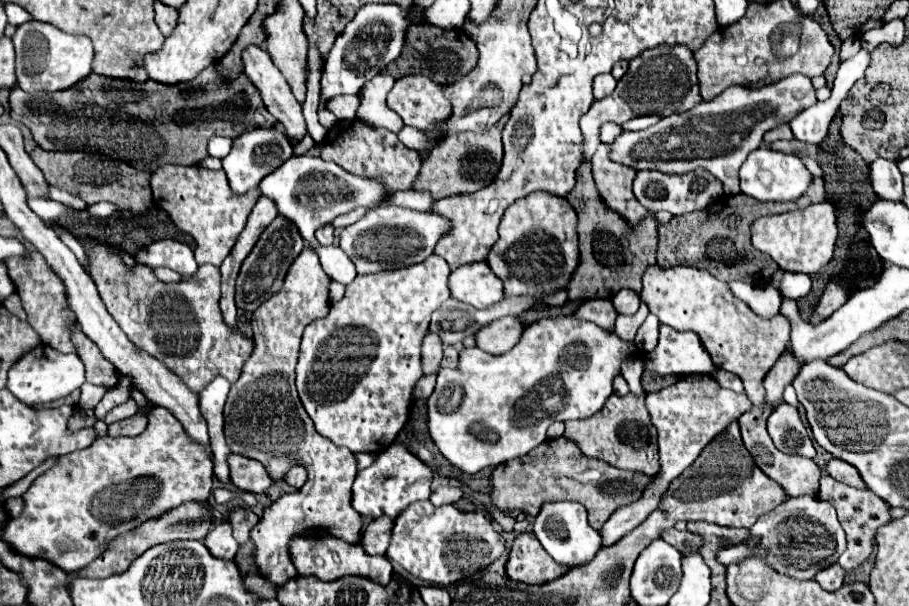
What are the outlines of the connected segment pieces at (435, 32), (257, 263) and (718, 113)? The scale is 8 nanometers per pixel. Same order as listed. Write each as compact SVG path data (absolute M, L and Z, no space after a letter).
M412 26L412 28L408 28L408 36L406 36L402 54L392 64L388 64L388 68L384 68L384 72L394 76L396 80L400 76L408 76L408 74L424 74L424 76L430 76L432 80L436 80L438 84L448 86L454 80L458 80L460 76L468 74L474 66L476 66L476 44L472 44L472 40L468 40L464 30L440 30L440 28L432 28L432 26Z
M276 216L272 224L266 226L266 230L260 234L260 240L240 266L236 278L236 308L244 312L254 312L262 302L266 302L272 294L276 294L282 288L290 264L296 260L302 248L304 248L304 238L300 236L298 228L288 218Z
M792 74L760 88L730 86L714 100L696 104L690 112L666 116L656 126L640 132L622 132L610 144L608 158L636 172L656 168L684 174L702 166L720 178L726 194L732 196L740 192L738 170L748 154L760 148L762 136L780 124L788 124L798 112L812 104L816 104L816 90L804 74Z

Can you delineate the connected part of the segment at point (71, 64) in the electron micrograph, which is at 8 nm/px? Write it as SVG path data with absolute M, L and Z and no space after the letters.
M30 20L28 24L16 28L12 42L16 48L18 86L28 94L66 90L92 72L92 42L84 36L64 34L50 24Z

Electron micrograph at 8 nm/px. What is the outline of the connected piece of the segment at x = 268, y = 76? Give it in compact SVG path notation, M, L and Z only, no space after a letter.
M248 46L242 54L242 60L244 60L244 72L250 78L250 82L258 88L258 92L262 96L262 102L268 108L268 112L276 118L276 122L280 122L286 128L286 134L290 136L290 140L294 144L302 142L302 138L306 136L306 122L304 122L304 116L302 116L302 106L292 96L292 90L290 90L288 82L284 80L282 72L272 64L272 58L268 56L268 52L258 48L258 46Z

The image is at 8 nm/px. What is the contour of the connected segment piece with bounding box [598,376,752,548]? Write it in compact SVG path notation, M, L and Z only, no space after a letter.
M684 376L676 384L662 388L658 392L652 392L646 396L646 406L652 416L652 424L658 430L658 446L660 446L660 472L654 476L654 482L650 488L646 488L644 496L630 506L624 506L616 510L606 524L598 530L602 536L602 546L616 544L622 536L626 536L632 528L640 526L650 512L660 504L662 494L666 492L668 484L680 476L702 452L702 448L724 428L728 428L730 422L738 420L752 404L746 398L746 394L736 394L732 390L720 388L710 376Z

